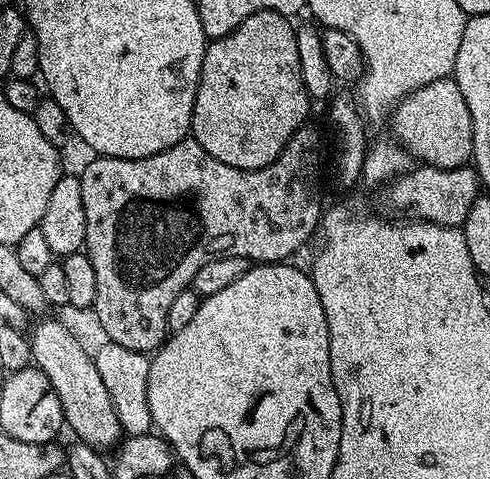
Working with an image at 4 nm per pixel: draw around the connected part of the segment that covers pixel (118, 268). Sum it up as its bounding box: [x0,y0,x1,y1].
[79,125,323,353]

